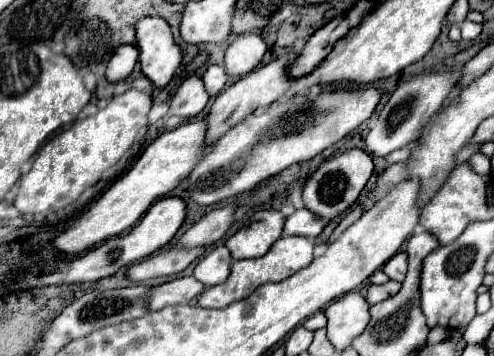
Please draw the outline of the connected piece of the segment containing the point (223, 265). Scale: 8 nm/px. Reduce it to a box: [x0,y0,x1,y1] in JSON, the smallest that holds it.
[194,245,232,287]

